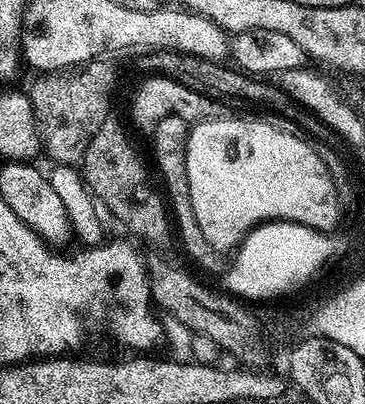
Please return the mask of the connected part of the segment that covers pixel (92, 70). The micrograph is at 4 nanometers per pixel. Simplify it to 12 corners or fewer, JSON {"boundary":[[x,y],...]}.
{"boundary":[[98,57],[36,76],[44,154],[71,167],[110,118],[117,75]]}

